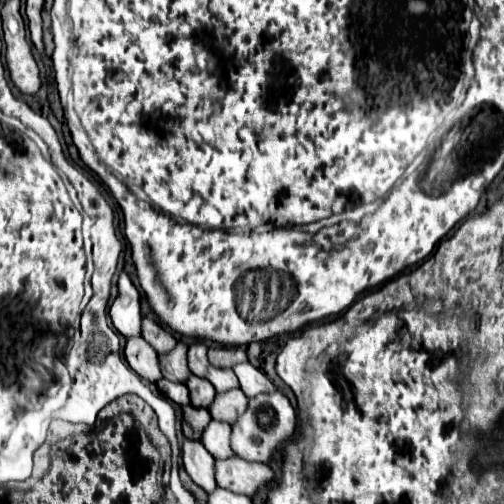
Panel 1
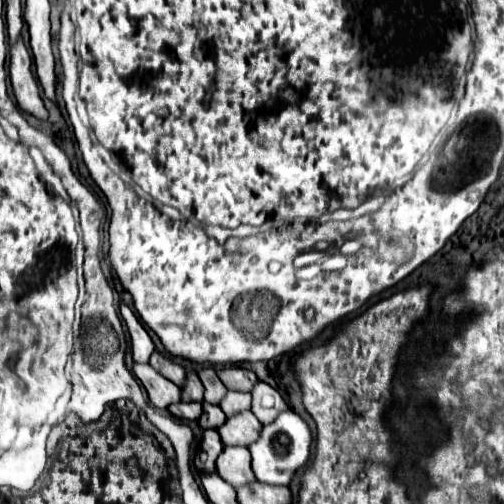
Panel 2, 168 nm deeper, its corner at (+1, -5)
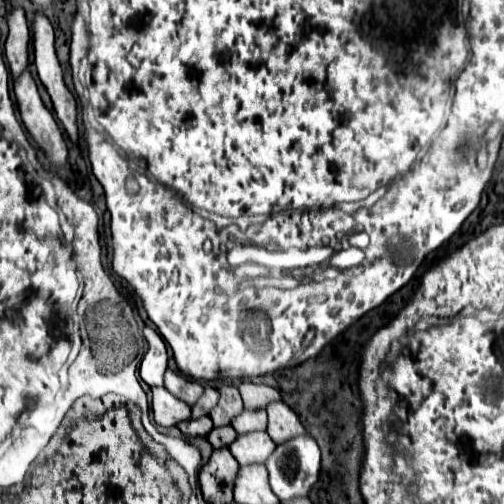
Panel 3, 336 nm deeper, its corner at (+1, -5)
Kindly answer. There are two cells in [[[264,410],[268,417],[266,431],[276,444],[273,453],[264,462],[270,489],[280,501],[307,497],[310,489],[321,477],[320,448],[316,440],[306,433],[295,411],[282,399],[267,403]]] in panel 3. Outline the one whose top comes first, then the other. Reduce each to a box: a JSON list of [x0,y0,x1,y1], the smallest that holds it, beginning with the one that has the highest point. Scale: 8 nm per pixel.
[[264,399,306,445],[264,433,321,501]]

